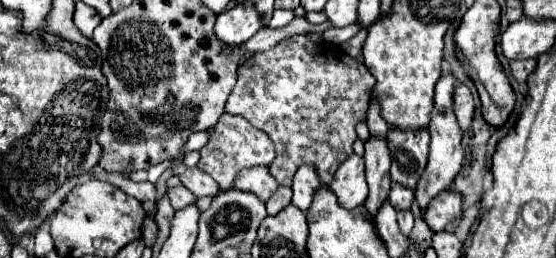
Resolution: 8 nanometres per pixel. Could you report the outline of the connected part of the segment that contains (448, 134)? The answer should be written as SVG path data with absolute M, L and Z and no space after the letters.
M448 73L448 75L442 75L440 81L436 83L436 97L434 97L434 109L432 109L432 121L428 125L428 133L430 133L430 157L428 157L428 165L418 181L418 187L416 187L416 201L418 201L418 207L420 211L424 211L424 207L428 207L428 203L432 199L436 199L436 195L440 195L440 191L446 191L454 177L460 173L462 169L462 163L464 163L464 149L460 145L460 139L462 139L462 131L460 131L460 125L456 123L456 117L454 117L454 107L452 107L452 91L456 89L458 85L458 79Z

